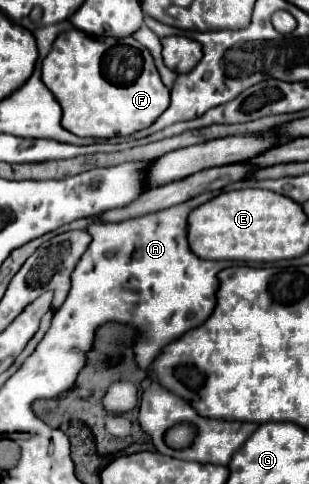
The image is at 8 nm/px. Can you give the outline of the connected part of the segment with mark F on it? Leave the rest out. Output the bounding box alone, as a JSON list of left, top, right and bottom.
[42,29,170,139]

